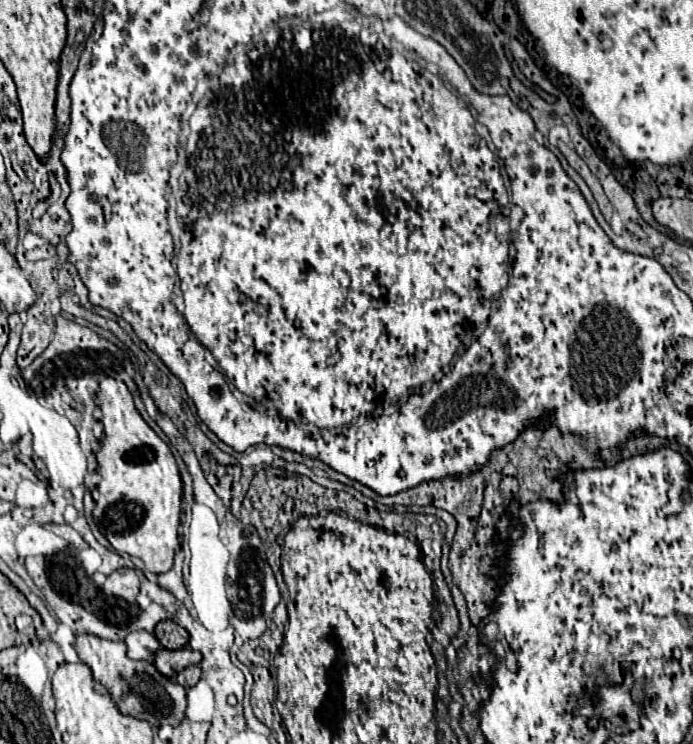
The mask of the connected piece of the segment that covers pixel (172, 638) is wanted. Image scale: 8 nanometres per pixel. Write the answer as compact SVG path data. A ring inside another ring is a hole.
M172 620L158 622L154 628L154 636L162 644L162 648L168 648L168 650L178 650L188 644L188 632Z

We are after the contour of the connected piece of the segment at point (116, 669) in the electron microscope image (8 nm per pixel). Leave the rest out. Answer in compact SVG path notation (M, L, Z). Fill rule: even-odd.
M78 634L74 648L80 660L90 666L94 678L108 688L110 696L120 706L120 712L148 720L150 724L168 720L170 726L178 726L182 722L186 710L186 690L178 682L164 678L152 662L128 658L124 642L104 640L94 634Z

